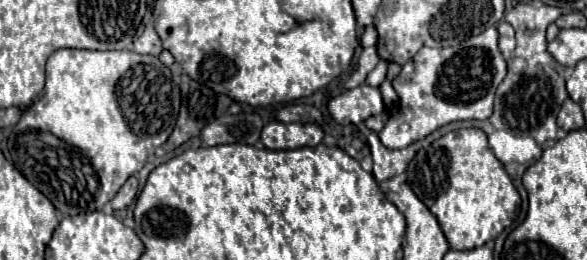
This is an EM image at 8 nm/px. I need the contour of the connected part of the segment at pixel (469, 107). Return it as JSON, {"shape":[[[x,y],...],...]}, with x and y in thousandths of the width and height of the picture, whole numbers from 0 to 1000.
{"shape":[[[833,100],[816,138],[796,146],[782,177],[721,177],[670,308],[680,369],[676,431],[656,469],[646,538],[663,577],[683,577],[721,538],[744,492],[779,462],[826,462],[840,431],[843,346],[864,285],[864,238],[847,177],[847,108]]]}

